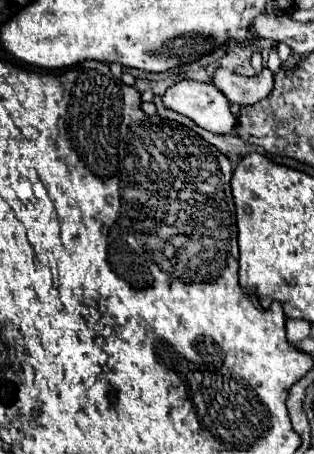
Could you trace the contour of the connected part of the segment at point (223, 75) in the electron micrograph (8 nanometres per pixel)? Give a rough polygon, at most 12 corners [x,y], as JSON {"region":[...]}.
{"region":[[218,67],[214,87],[236,105],[250,105],[272,91],[266,67],[244,77]]}

